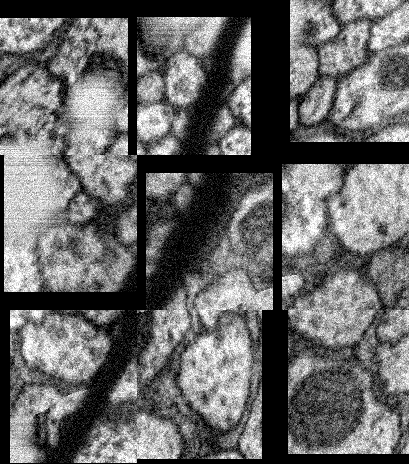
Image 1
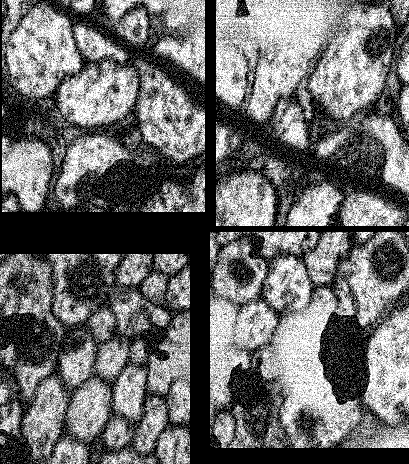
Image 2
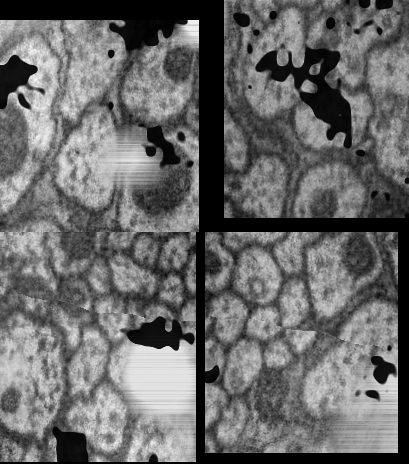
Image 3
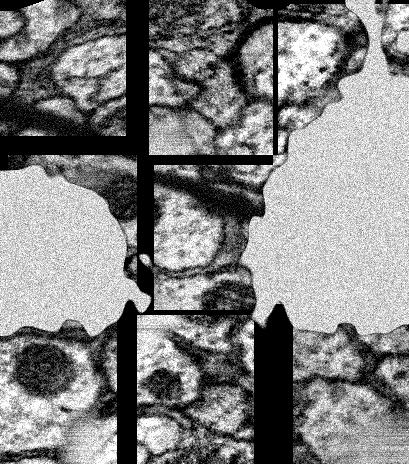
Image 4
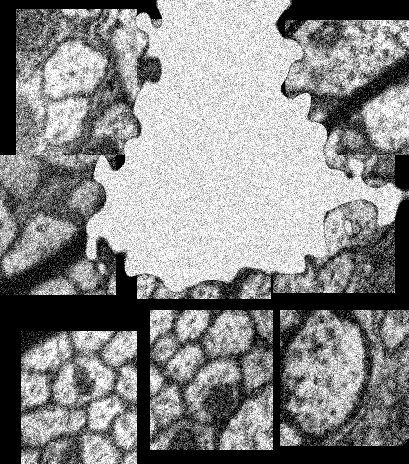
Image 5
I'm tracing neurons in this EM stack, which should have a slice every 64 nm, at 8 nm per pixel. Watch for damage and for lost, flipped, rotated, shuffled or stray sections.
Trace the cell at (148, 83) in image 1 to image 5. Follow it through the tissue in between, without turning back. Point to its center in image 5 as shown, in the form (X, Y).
(166, 405)

